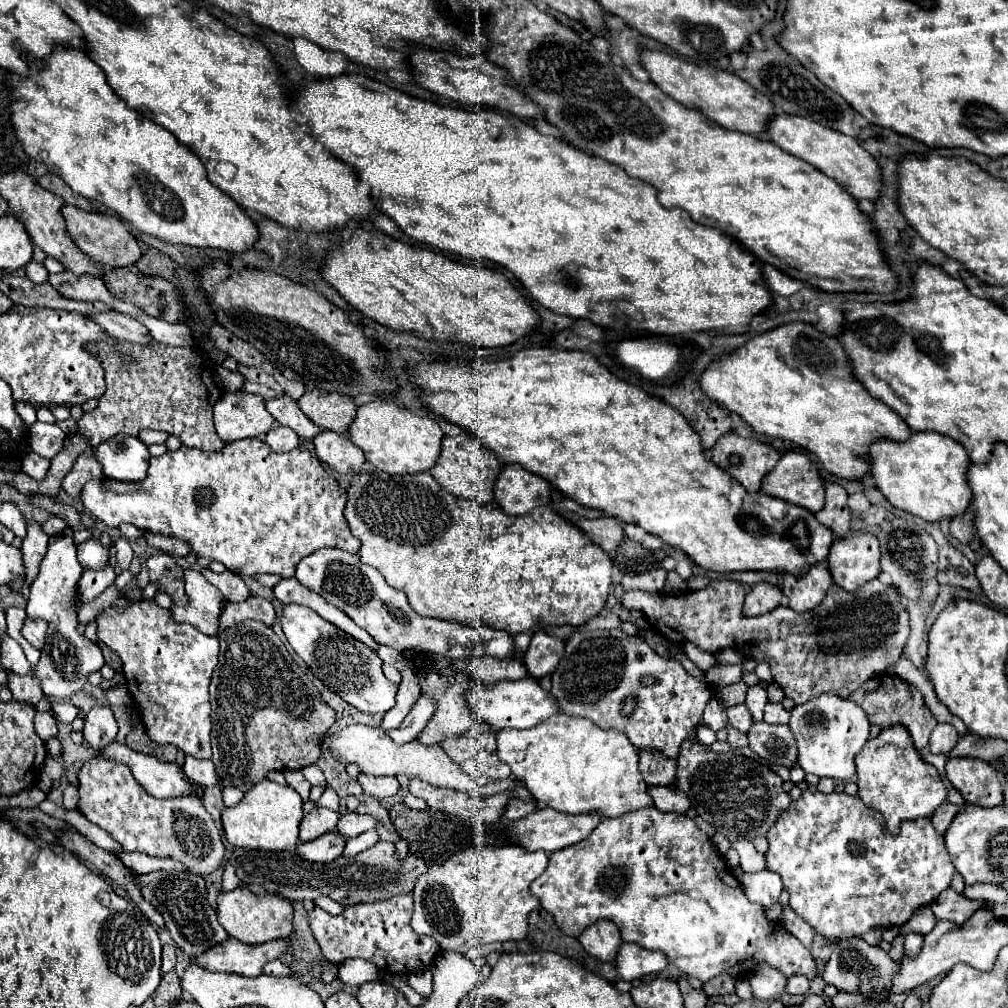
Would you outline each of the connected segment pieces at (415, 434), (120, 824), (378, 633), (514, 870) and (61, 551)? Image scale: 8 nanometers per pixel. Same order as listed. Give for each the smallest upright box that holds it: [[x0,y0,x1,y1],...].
[[349,399,443,475],[77,753,225,875],[297,549,515,661],[411,847,547,953],[27,535,105,697]]

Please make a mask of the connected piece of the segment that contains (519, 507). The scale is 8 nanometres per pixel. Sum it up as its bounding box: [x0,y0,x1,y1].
[495,465,551,515]

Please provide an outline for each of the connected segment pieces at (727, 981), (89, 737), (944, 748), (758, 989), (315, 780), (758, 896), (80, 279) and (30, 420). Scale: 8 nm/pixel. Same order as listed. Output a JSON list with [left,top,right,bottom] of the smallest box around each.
[[703,975,735,997],[83,707,117,751],[929,723,959,755],[749,965,787,1001],[303,765,325,785],[741,869,783,907],[49,271,113,303],[15,403,37,425]]

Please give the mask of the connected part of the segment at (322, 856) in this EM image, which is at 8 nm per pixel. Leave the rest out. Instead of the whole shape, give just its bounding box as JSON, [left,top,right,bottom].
[297,831,347,863]

